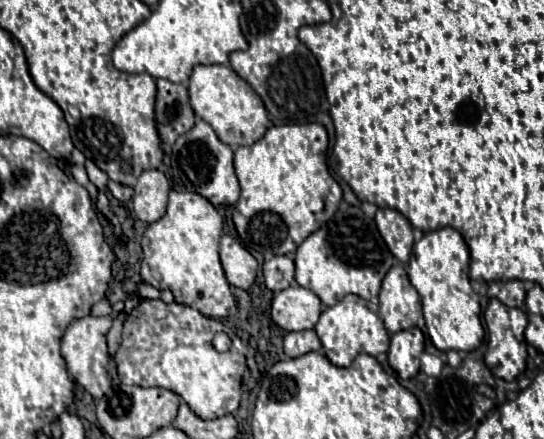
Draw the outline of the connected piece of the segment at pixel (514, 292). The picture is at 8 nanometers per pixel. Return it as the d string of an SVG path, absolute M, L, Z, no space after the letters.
M510 280L510 282L491 282L488 286L488 296L498 298L506 306L514 308L524 308L524 298L526 290L520 280Z

